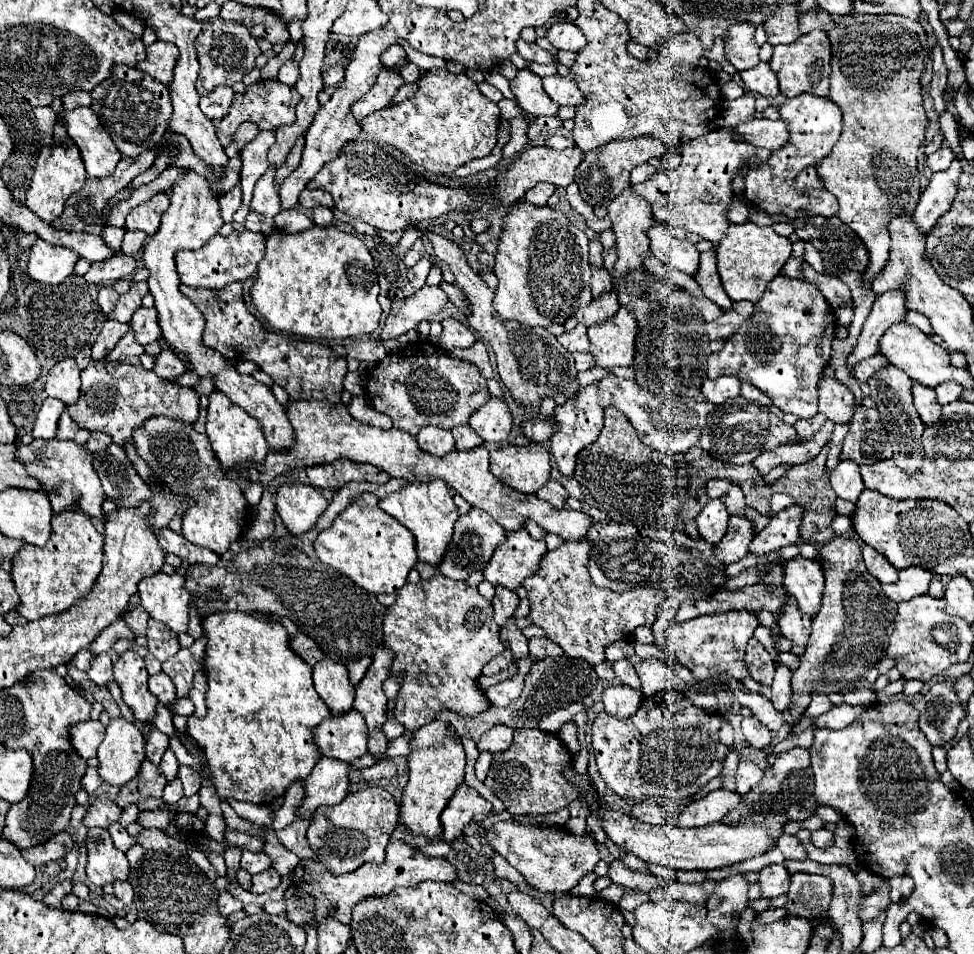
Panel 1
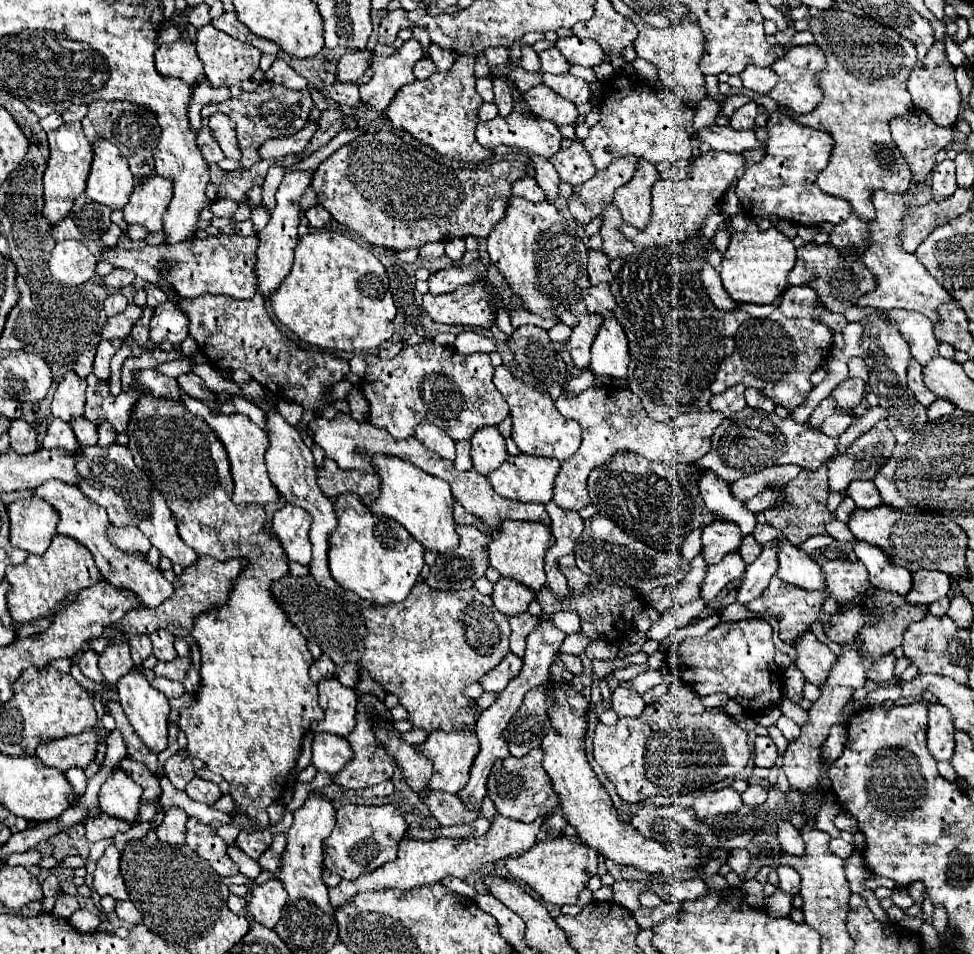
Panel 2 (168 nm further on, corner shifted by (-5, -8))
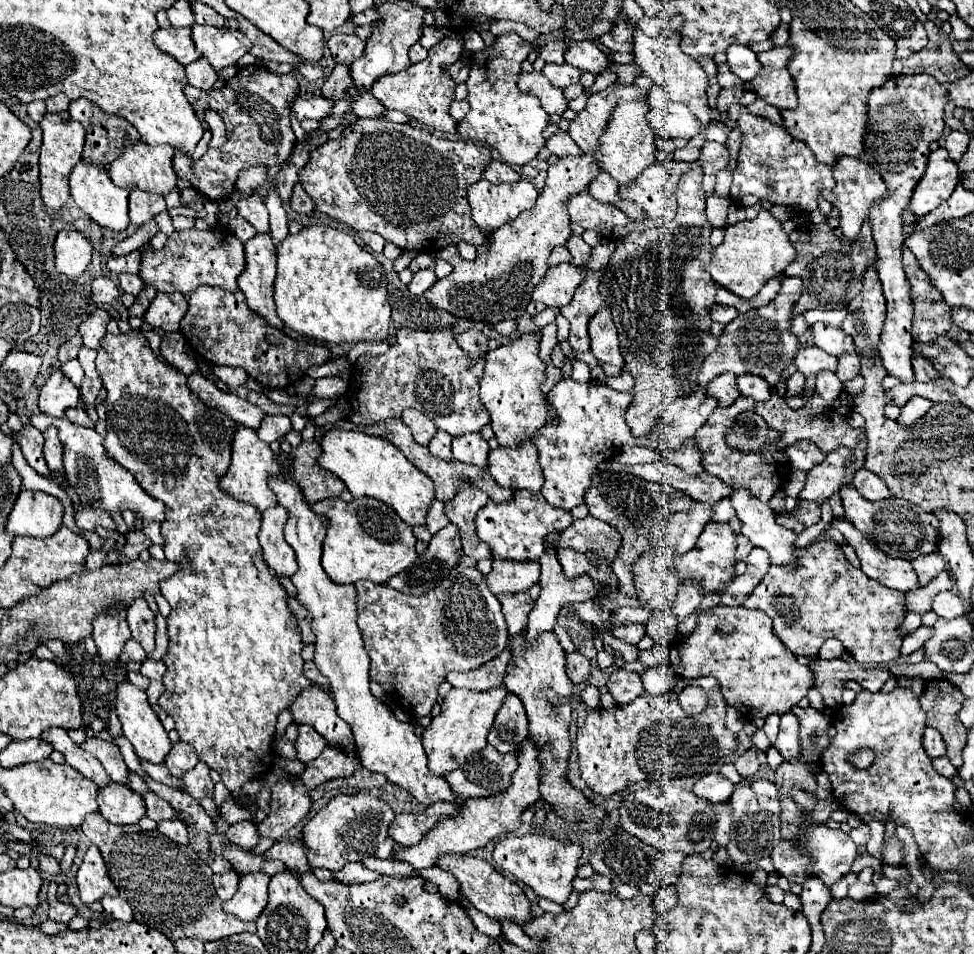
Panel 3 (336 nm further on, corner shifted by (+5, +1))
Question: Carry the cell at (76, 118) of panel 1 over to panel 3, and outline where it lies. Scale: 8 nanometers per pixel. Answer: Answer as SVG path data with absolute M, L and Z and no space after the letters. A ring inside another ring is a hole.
M78 163L70 175L70 193L76 201L76 205L100 227L120 233L126 231L130 225L130 217L128 217L128 191L126 189L118 189L108 171L104 167L90 167L86 163Z

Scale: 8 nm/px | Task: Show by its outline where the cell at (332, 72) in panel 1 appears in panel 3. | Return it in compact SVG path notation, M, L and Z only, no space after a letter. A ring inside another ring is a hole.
M334 33L328 41L328 49L336 63L348 63L348 65L354 63L364 53L364 47L366 47L366 41L362 41L356 35Z

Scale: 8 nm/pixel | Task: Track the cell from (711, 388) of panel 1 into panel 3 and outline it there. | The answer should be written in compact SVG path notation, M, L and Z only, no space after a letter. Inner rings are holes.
M722 373L722 375L718 375L718 377L712 379L712 383L708 385L708 393L718 397L720 407L730 407L730 405L738 399L738 395L740 395L740 391L738 391L738 387L736 387L736 375L732 375L732 373Z

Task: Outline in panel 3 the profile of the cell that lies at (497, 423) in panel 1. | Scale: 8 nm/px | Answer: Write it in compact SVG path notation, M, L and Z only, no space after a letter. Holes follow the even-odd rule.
M472 433L472 435L460 435L452 439L452 453L454 459L470 463L470 465L478 465L482 469L488 467L488 441L484 441L480 437L480 433Z

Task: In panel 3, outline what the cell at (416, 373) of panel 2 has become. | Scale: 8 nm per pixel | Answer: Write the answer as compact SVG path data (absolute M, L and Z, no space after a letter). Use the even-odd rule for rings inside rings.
M400 329L396 343L386 353L364 353L356 359L350 385L350 421L356 427L372 427L386 419L400 419L406 407L414 407L452 437L476 433L488 423L488 411L478 397L482 369L484 361L472 363L456 345L452 331Z

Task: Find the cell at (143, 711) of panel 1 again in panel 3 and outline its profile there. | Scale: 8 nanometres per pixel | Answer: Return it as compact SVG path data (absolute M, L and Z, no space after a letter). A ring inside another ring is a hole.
M120 683L118 685L118 693L116 693L116 713L118 713L118 719L122 723L122 733L132 743L134 753L140 759L148 761L148 763L154 763L154 765L164 763L172 743L170 743L168 733L164 731L160 719L156 717L154 709L150 707L150 703L146 699L146 693L142 689L134 687L132 683Z

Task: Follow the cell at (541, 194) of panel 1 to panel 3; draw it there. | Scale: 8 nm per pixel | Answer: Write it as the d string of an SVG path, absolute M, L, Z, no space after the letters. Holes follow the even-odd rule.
M492 159L488 163L488 167L484 169L482 177L488 179L490 183L512 183L512 181L520 179L520 175L510 165L506 165L506 163L498 161L498 159Z

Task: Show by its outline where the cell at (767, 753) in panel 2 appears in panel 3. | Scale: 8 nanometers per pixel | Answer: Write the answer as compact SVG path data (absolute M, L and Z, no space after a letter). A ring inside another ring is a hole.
M756 747L748 749L744 755L740 755L740 757L734 761L734 767L736 767L736 771L742 775L742 779L752 777L752 775L758 771L758 767L760 767L758 749L756 749Z

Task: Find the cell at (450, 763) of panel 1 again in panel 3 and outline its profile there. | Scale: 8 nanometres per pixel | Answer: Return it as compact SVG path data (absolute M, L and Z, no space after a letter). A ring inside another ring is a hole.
M500 685L490 691L470 691L470 689L452 689L442 699L442 713L432 719L430 727L424 731L424 749L430 759L430 769L436 775L446 775L448 771L460 767L466 757L474 751L482 751L486 747L486 737L492 729L496 711L502 707L506 697L506 687Z

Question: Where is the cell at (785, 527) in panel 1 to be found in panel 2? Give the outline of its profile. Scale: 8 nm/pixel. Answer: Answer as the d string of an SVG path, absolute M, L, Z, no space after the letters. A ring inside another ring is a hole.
M774 540L772 544L766 544L762 548L760 556L746 568L744 582L738 590L740 604L752 602L754 598L758 598L764 592L764 588L768 586L770 578L776 574L776 568L778 568L776 554L778 554L778 540Z

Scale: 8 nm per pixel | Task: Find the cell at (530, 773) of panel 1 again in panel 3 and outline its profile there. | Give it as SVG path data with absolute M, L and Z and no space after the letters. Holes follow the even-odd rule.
M486 745L480 753L474 755L472 761L466 761L466 763L460 765L458 769L450 771L450 773L446 775L446 781L450 783L450 789L452 789L456 795L462 795L462 797L494 795L496 791L504 791L504 787L508 787L510 775L512 775L514 769L516 769L514 753L500 755L492 745Z

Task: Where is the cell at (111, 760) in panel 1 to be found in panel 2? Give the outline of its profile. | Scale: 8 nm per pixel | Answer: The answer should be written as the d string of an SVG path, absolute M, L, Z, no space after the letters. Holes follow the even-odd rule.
M116 766L100 788L100 808L110 816L124 818L134 824L140 808L140 796L142 788L138 788L138 784L134 784L134 780Z

